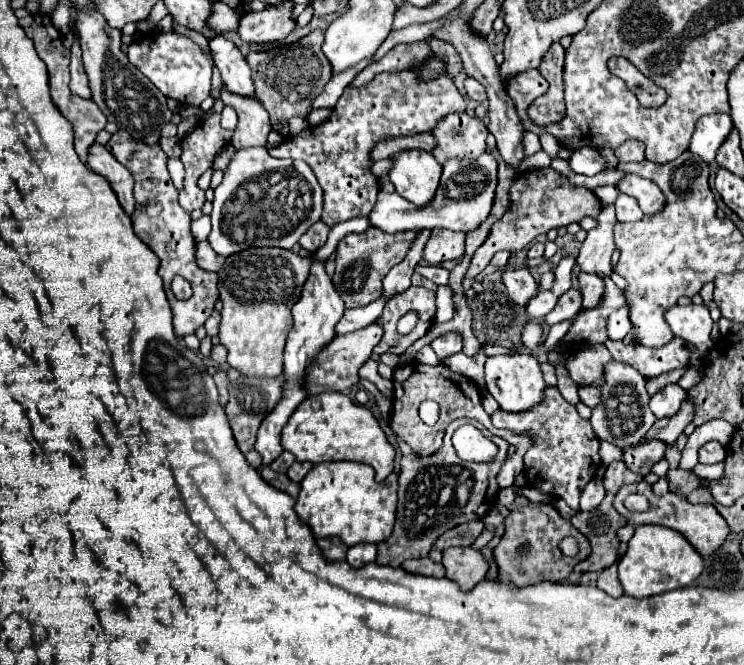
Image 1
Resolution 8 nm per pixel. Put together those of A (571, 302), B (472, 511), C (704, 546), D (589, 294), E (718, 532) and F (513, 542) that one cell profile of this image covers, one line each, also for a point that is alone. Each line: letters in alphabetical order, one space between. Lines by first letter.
A
B
C E
D
F

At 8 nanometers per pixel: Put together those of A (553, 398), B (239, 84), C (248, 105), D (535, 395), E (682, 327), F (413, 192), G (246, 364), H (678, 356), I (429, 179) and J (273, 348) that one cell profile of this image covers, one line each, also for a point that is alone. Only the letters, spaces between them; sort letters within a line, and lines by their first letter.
A
B
C
D
E
F I
G J
H

